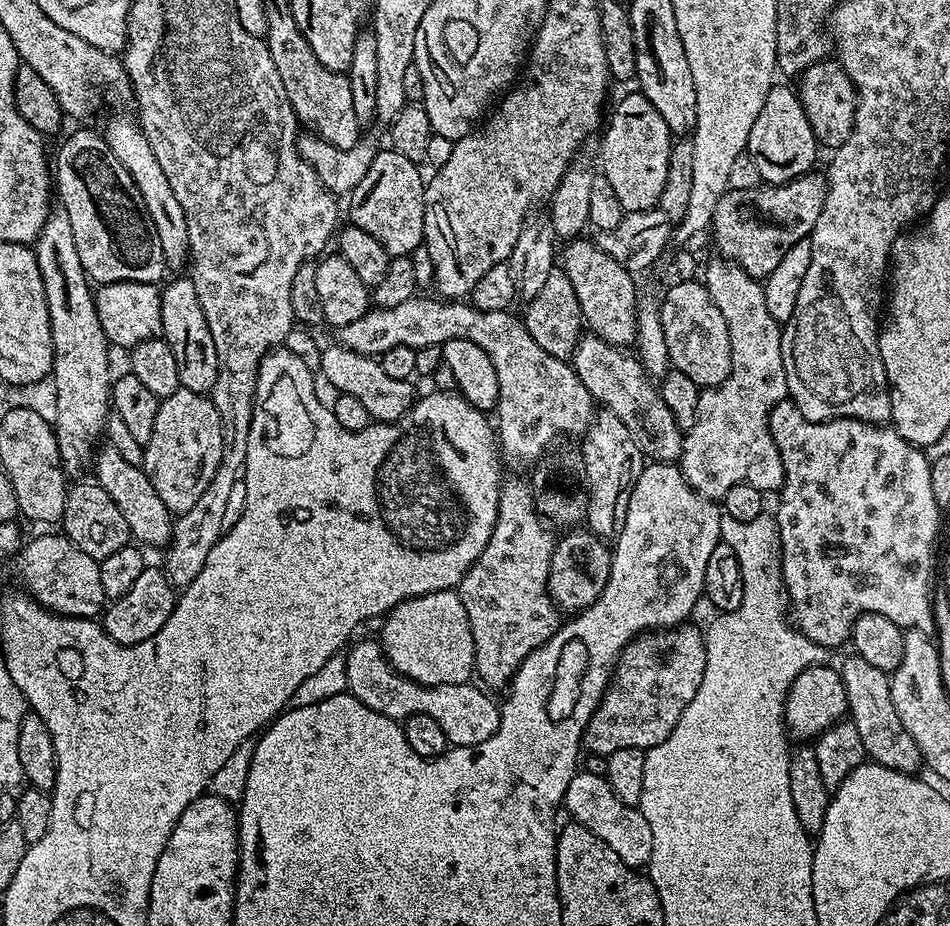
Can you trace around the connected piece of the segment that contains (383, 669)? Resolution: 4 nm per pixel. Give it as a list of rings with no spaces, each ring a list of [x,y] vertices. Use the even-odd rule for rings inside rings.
[[[375,639],[358,640],[346,652],[347,691],[358,698],[358,702],[370,706],[370,710],[378,710],[378,714],[397,722],[408,720],[414,714],[426,714],[442,726],[442,734],[446,734],[449,745],[458,748],[478,746],[478,742],[486,742],[486,738],[498,730],[500,704],[492,701],[483,687],[469,682],[428,688],[396,672]]]

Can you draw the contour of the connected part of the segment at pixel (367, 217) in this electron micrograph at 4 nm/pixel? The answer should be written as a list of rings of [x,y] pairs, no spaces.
[[[394,150],[377,151],[376,156],[370,162],[370,170],[366,170],[366,178],[358,182],[358,186],[350,194],[352,200],[346,208],[346,216],[349,216],[351,227],[366,230],[373,238],[378,238],[382,246],[388,251],[389,256],[410,256],[415,248],[421,247],[424,242],[424,189],[425,177],[420,177],[417,161],[406,158]]]

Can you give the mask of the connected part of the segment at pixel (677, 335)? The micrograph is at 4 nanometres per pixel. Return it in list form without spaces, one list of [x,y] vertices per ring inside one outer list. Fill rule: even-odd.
[[[699,279],[678,282],[667,285],[666,293],[660,301],[660,320],[663,333],[666,338],[666,350],[669,351],[669,365],[682,374],[688,375],[701,390],[705,388],[717,388],[732,372],[730,362],[730,334],[726,330],[726,318],[722,318],[722,310],[719,304],[714,302],[712,292],[707,287],[700,285]]]

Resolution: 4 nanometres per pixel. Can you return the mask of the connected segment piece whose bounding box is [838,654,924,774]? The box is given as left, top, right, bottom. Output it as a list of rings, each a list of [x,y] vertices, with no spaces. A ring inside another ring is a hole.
[[[849,654],[844,665],[839,665],[838,671],[846,690],[847,715],[854,722],[854,726],[858,726],[865,757],[871,763],[881,764],[890,770],[919,773],[919,768],[924,764],[924,756],[918,750],[918,742],[914,742],[906,726],[902,726],[898,710],[894,710],[894,698],[890,698],[892,681],[889,673],[878,670],[878,666],[870,666],[866,658],[855,654]]]

